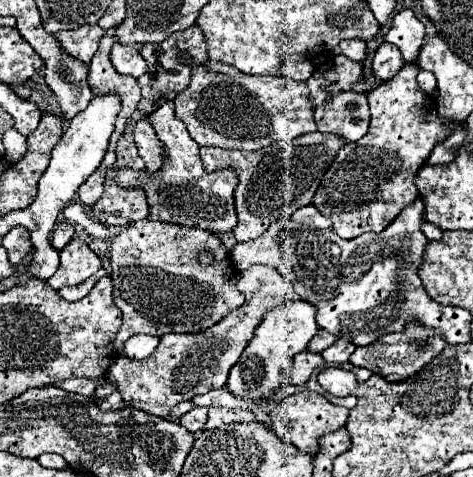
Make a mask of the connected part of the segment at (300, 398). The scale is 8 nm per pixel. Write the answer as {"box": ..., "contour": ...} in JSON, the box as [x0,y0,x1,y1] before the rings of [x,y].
{"box":[270,392,348,454],"contour":[[[296,392],[286,396],[272,412],[270,412],[270,420],[274,426],[274,432],[288,440],[290,444],[294,444],[296,448],[300,448],[302,452],[308,454],[316,454],[318,452],[318,440],[324,434],[330,434],[338,428],[344,428],[346,420],[348,420],[348,408],[342,406],[334,406],[332,402],[328,402],[324,396],[320,396],[318,392]]]}

